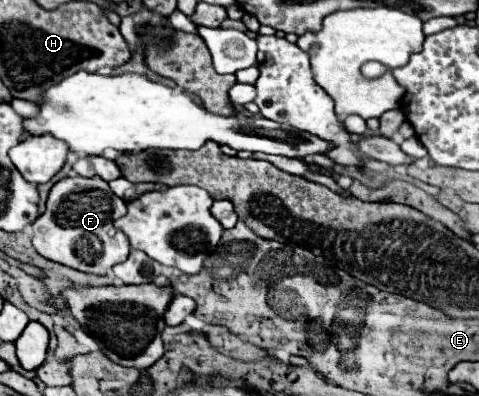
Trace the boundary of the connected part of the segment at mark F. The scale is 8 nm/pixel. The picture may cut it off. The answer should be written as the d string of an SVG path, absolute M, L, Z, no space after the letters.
M80 175L64 177L52 185L46 199L46 211L32 223L32 243L42 257L78 271L106 275L112 269L122 283L152 283L152 279L162 273L162 265L150 259L146 253L130 249L126 235L114 229L112 221L124 213L126 203L110 191L106 181Z

